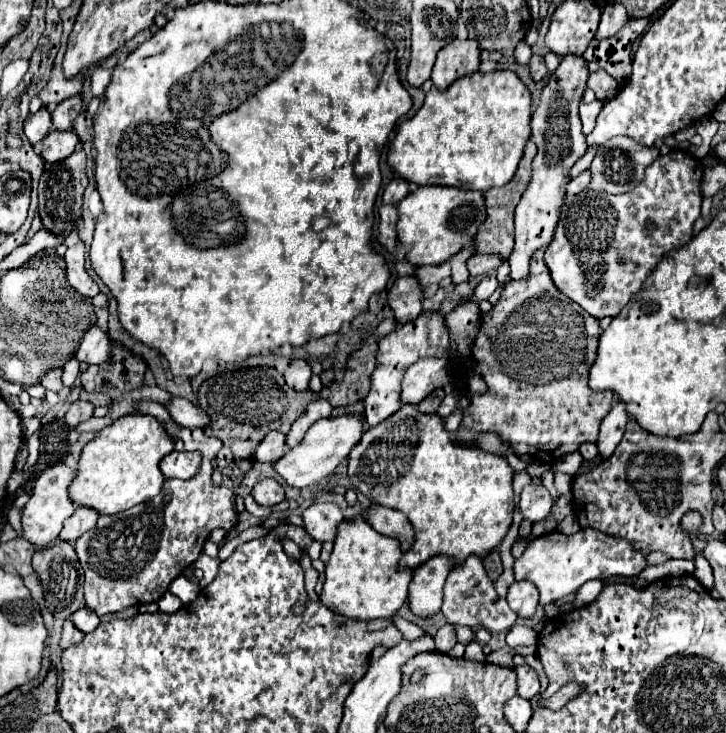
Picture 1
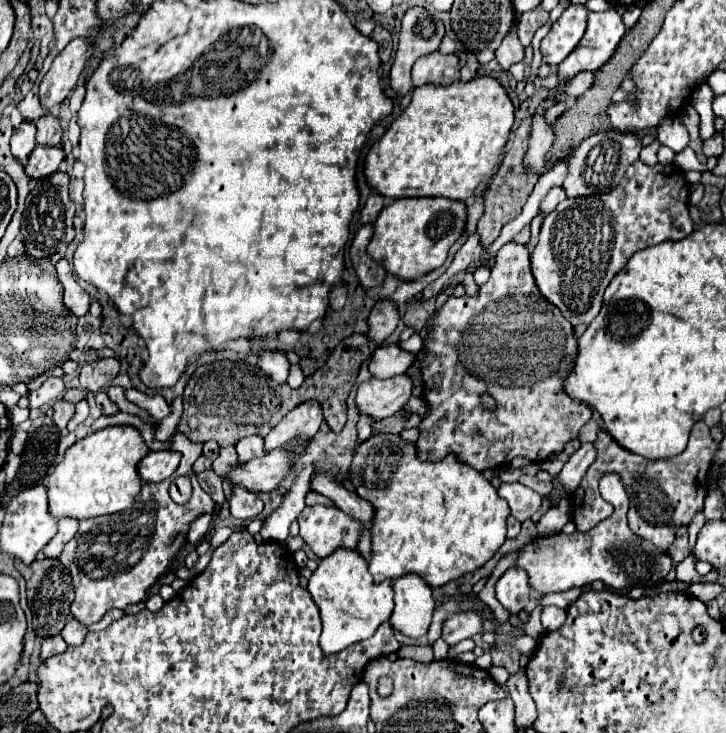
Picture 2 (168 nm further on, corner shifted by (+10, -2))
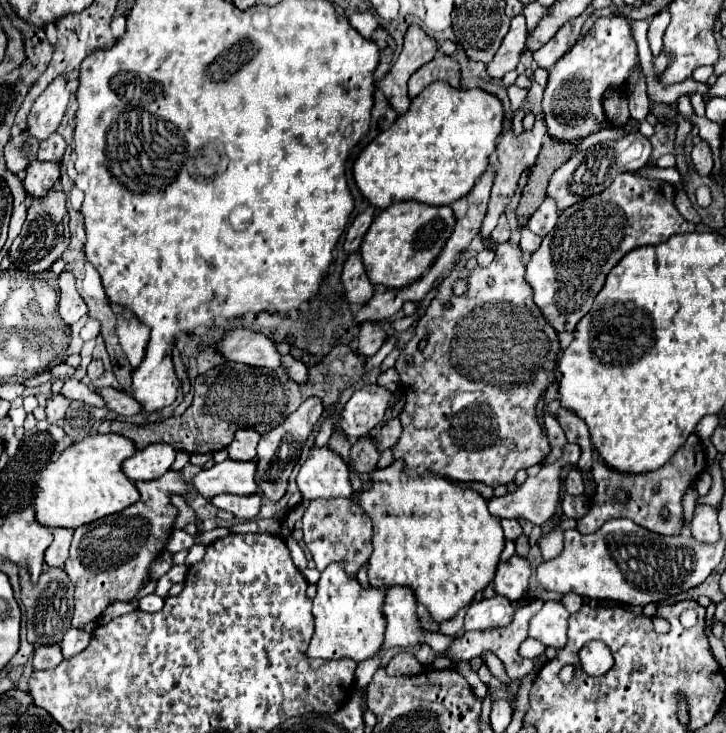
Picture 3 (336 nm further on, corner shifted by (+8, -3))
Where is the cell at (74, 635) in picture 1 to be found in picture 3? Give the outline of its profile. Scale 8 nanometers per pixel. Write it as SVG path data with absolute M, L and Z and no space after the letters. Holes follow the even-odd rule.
M48 644L48 646L40 646L34 652L34 670L48 670L48 668L56 668L62 662L62 650L60 644Z

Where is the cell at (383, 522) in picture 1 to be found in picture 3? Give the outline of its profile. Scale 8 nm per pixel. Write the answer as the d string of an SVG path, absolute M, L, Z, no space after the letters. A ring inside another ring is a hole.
M312 448L308 460L302 464L298 490L304 500L316 498L352 498L352 484L346 462L328 448Z

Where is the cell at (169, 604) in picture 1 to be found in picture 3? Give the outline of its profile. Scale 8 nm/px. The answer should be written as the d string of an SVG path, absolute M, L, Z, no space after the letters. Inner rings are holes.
M156 594L144 596L140 600L140 604L138 604L138 608L144 610L144 612L158 612L158 610L162 610L162 606L164 606L164 600L160 596L156 596Z

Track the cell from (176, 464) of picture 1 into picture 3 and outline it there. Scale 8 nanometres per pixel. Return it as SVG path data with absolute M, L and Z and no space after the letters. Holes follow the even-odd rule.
M152 444L152 446L146 446L144 450L138 450L132 458L124 460L122 468L132 482L156 480L170 470L170 466L174 464L174 456L176 456L176 450L172 446Z

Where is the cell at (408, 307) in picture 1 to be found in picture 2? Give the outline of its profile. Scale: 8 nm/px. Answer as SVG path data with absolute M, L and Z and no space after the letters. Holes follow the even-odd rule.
M378 301L368 317L366 337L380 345L396 329L398 321L400 315L396 311L396 305L392 305L392 301Z

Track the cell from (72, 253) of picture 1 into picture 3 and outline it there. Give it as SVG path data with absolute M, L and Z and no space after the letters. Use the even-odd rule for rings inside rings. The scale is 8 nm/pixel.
M62 272L60 274L60 304L58 304L58 312L64 320L66 326L72 326L74 322L78 322L82 316L88 314L88 306L82 300L82 296L76 290L74 284L74 276L70 272Z

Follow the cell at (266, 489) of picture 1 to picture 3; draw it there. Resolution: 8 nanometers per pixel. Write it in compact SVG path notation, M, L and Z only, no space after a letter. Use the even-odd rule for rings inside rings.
M222 494L212 500L214 506L232 512L238 520L252 520L258 516L262 508L262 498L258 494L250 496L236 496L236 494Z

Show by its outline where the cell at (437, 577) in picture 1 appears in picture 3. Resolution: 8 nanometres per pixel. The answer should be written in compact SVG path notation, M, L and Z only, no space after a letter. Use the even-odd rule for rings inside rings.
M394 586L394 588L386 590L384 648L392 648L392 646L412 648L412 646L426 642L436 654L448 652L454 638L440 634L440 632L422 630L416 608L418 608L418 600L414 598L414 592L410 588Z

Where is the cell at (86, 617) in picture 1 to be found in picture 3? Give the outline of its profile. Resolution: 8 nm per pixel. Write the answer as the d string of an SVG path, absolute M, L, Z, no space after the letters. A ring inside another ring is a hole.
M70 628L66 634L64 634L64 640L62 640L62 654L64 658L70 658L70 656L76 656L80 654L86 646L90 644L90 634L80 630L80 628Z

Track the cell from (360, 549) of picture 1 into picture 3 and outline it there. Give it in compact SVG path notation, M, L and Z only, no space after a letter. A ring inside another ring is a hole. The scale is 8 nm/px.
M342 562L330 564L324 572L320 572L318 592L314 596L314 636L308 646L310 658L352 658L362 662L376 654L384 642L386 618L382 618L382 602L386 596L386 588L362 588L356 578L346 574Z

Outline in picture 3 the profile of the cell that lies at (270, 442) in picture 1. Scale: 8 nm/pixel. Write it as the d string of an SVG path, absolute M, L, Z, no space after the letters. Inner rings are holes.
M238 430L234 442L228 446L228 456L232 460L254 460L256 458L256 446L258 446L260 434L254 430Z

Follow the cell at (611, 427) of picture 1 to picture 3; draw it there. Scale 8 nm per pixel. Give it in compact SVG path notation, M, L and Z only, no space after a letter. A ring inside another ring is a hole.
M570 468L568 470L566 480L564 480L564 488L572 496L580 496L584 492L584 484L582 484L582 476L580 476L580 470L578 468Z

